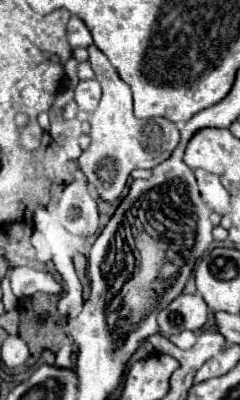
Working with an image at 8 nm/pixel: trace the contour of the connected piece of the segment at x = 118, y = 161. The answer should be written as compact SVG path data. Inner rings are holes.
M91 45L87 51L89 51L89 63L95 71L95 77L103 87L103 95L99 107L89 119L91 145L81 153L79 167L87 177L87 183L93 185L93 189L97 191L97 195L107 203L113 203L115 199L119 199L121 191L125 189L133 169L153 169L155 165L171 157L171 153L179 145L179 131L175 123L163 117L137 119L133 115L131 89L127 87L127 83L121 81L115 67L95 45Z

